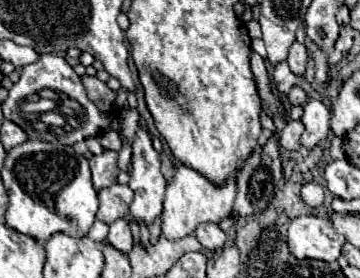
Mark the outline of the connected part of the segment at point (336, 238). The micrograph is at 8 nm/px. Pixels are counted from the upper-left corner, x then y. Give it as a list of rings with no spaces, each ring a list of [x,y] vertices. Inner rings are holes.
[[[304,215],[296,217],[288,229],[288,247],[296,259],[336,261],[344,237],[338,235],[326,217]]]

